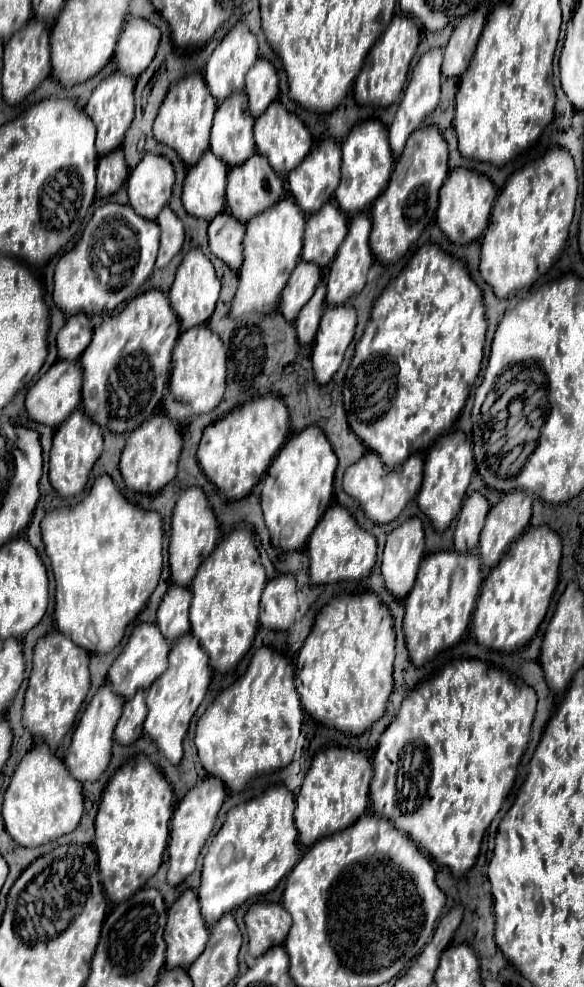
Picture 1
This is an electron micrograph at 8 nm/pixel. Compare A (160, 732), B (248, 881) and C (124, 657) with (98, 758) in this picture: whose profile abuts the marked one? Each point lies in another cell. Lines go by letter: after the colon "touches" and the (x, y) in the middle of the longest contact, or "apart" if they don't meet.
A: apart
B: apart
C: touches (114, 691)

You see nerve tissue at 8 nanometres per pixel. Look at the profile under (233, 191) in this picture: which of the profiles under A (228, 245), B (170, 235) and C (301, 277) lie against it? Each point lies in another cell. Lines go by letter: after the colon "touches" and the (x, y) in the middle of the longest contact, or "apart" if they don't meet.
A: touches (235, 217)
B: apart
C: apart

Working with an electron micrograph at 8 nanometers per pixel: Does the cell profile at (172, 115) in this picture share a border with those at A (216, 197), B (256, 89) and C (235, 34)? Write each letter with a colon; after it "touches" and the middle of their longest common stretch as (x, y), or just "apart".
A: touches (197, 161)
B: apart
C: touches (209, 89)

